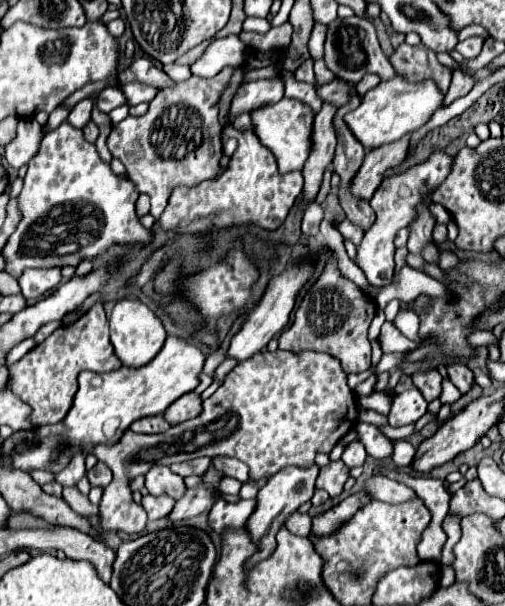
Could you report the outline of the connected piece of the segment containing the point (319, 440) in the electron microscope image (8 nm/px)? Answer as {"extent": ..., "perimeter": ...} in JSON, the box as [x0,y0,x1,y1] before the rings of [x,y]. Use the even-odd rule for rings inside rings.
{"extent":[91,350,359,534],"perimeter":[[[287,350],[275,352],[259,352],[249,360],[235,366],[219,386],[219,390],[203,400],[203,412],[197,418],[171,426],[165,434],[135,434],[127,430],[123,438],[113,446],[95,446],[91,454],[95,454],[101,462],[105,462],[113,472],[113,482],[103,490],[103,498],[99,504],[99,524],[105,532],[127,532],[139,534],[147,526],[147,514],[141,504],[137,504],[131,496],[131,480],[139,474],[147,474],[153,464],[185,462],[197,456],[217,456],[227,454],[235,456],[249,466],[249,478],[261,480],[271,478],[277,470],[285,466],[301,466],[309,468],[315,464],[317,454],[329,454],[333,446],[353,428],[359,418],[359,406],[355,392],[347,386],[347,374],[341,370],[341,362],[331,358],[329,354],[305,350],[301,354],[293,354]]]}

